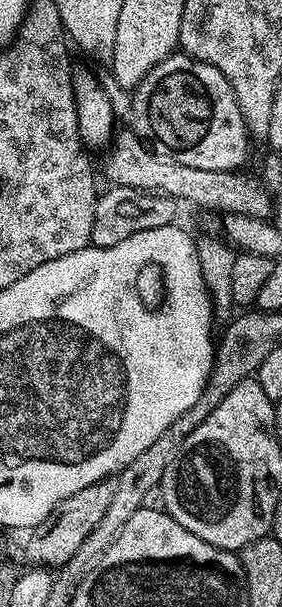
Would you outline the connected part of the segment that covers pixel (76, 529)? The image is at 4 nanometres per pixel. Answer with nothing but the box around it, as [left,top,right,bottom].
[25,480,115,567]

